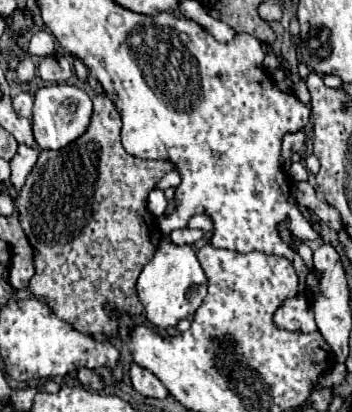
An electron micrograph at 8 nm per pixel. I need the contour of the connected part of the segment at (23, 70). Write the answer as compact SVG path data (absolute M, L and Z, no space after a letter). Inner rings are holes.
M22 60L20 64L18 64L18 80L22 82L22 84L30 84L32 80L34 80L34 72L36 68L34 68L34 64L30 62L30 60Z

